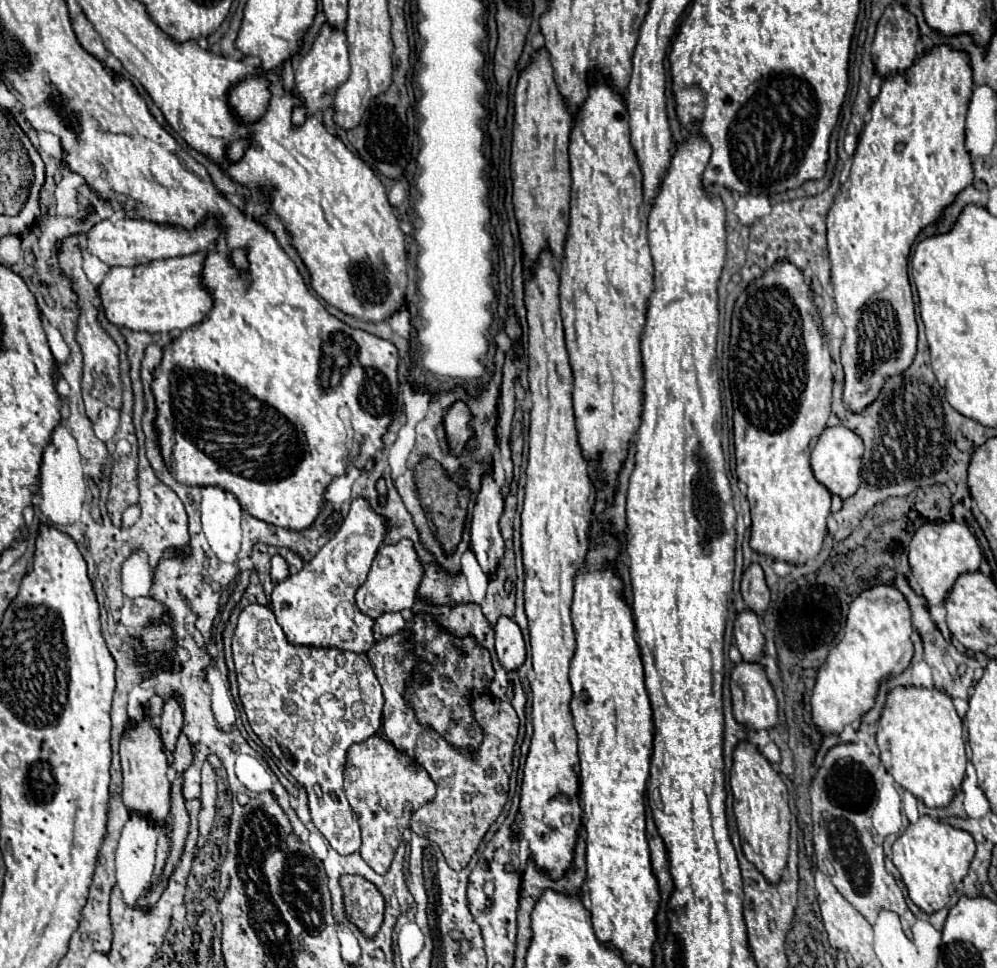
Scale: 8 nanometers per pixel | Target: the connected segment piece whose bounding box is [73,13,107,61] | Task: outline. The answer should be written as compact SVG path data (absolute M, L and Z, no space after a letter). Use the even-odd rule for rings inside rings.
M79 13L79 15L75 17L73 29L75 29L75 35L77 35L79 43L85 47L85 51L89 51L91 55L99 57L101 61L107 59L107 49L105 49L105 45L103 45L103 41L101 41L99 33L95 31L93 23L85 17L85 13Z

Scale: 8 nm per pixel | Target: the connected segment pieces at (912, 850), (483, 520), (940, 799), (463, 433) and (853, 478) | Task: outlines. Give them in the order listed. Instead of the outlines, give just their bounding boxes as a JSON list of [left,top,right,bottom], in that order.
[[893,815,975,913],[471,473,503,577],[877,685,967,807],[443,401,475,457],[811,425,865,499]]

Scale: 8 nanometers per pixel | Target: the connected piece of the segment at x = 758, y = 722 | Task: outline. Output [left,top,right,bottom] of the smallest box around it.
[731,661,777,729]

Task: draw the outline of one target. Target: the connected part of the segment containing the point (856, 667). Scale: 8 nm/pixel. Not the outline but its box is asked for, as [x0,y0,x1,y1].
[811,585,911,733]

